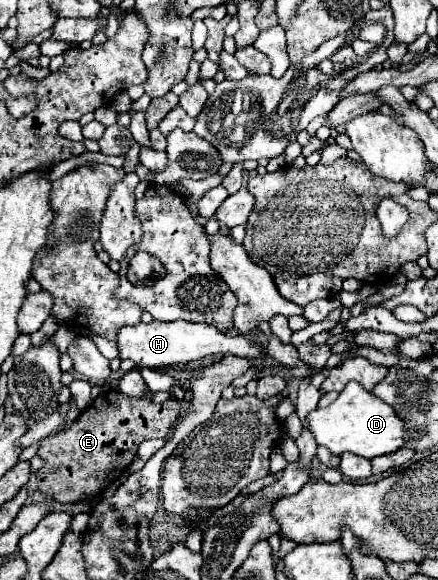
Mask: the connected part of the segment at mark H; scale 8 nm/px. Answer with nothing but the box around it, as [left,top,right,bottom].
[119,321,263,367]

